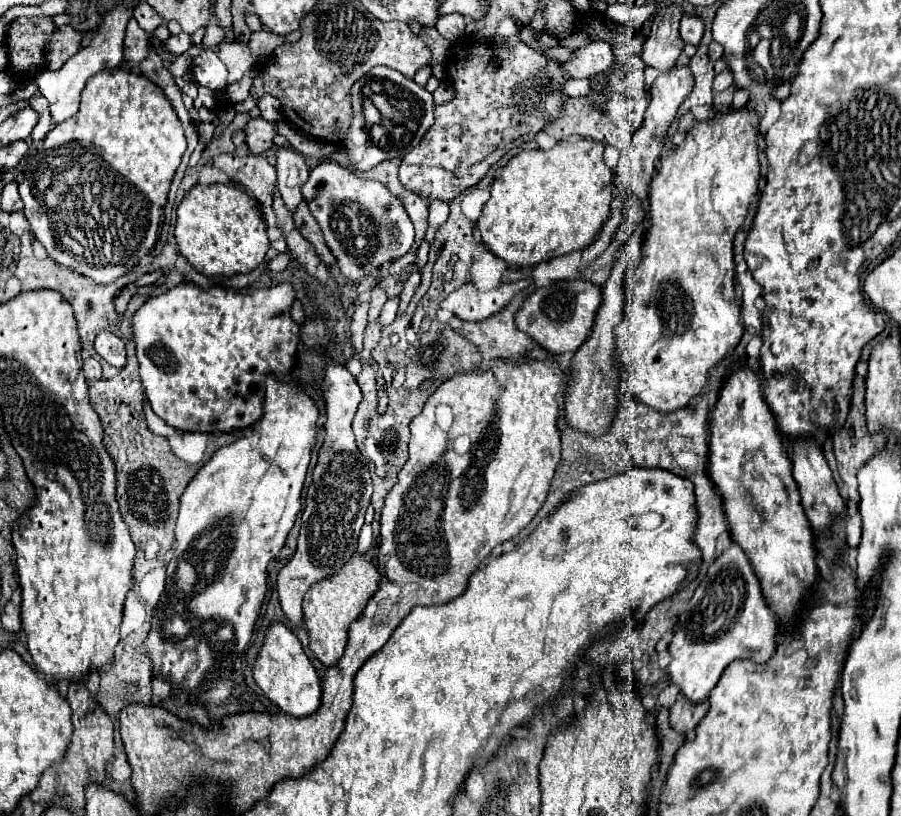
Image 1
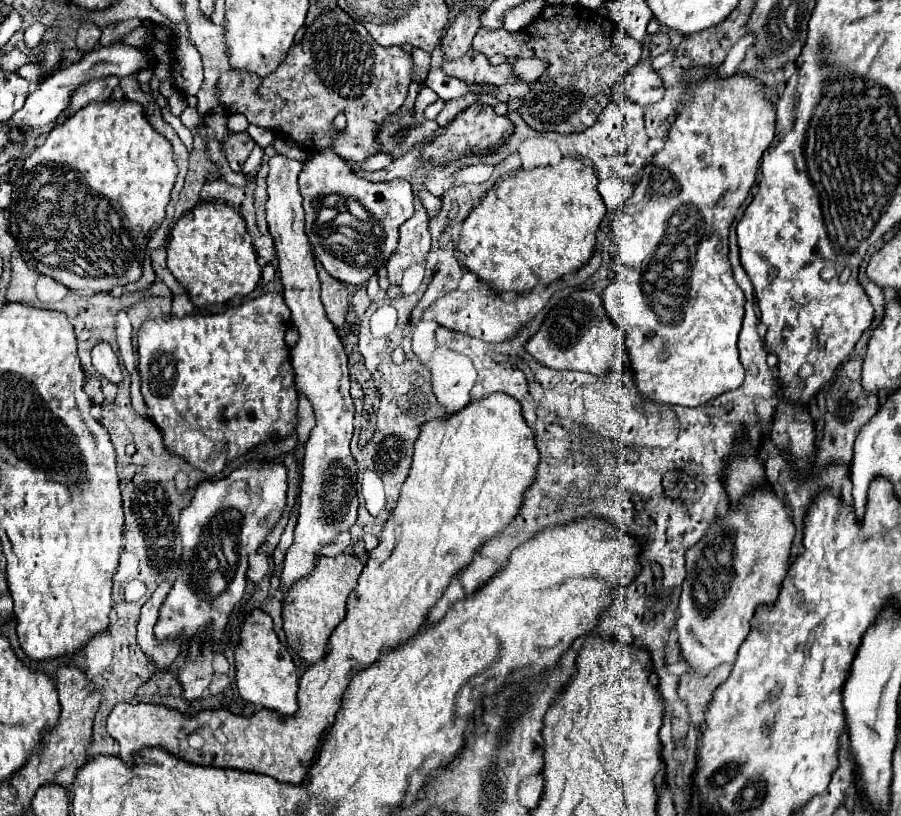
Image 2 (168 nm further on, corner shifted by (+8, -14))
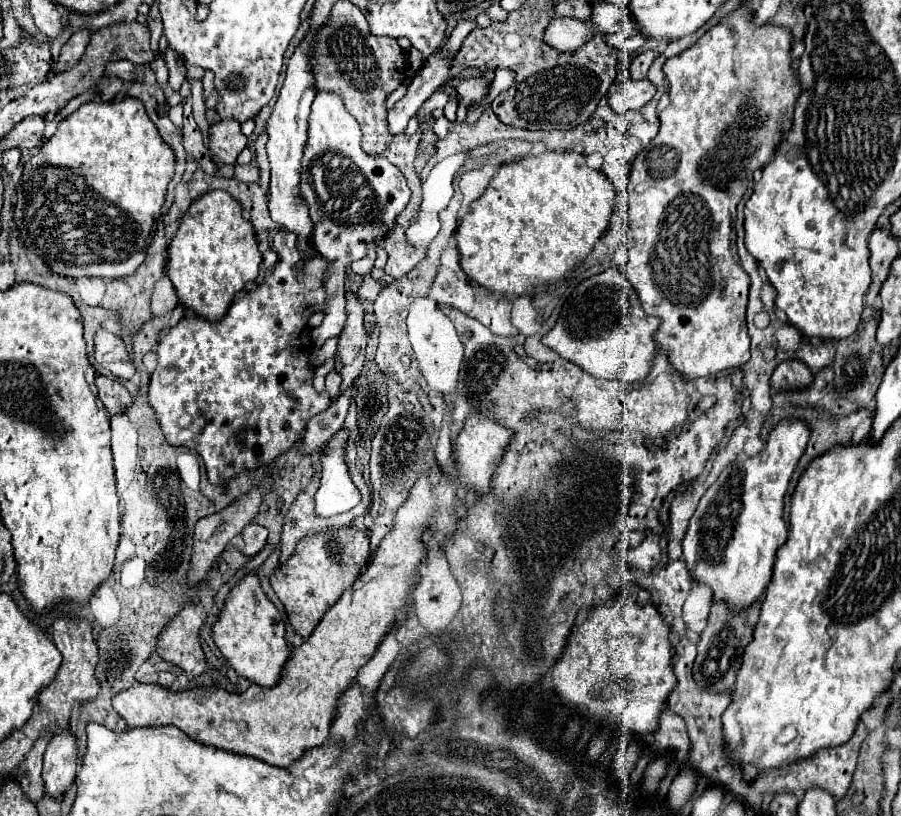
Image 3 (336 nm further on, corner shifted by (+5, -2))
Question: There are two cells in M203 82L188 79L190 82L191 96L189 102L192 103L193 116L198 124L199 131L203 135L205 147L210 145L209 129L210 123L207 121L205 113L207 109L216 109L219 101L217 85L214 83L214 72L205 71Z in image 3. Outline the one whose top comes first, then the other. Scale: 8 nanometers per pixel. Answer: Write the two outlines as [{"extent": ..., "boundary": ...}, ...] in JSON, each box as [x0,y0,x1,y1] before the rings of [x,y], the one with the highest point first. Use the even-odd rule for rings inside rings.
[{"extent":[202,70,219,109],"boundary":[[[206,70],[204,76],[202,85],[206,108],[216,109],[219,101],[219,93],[217,90],[217,85],[214,83],[214,72]]]},{"extent":[188,79,210,148],"boundary":[[[188,79],[188,82],[191,84],[191,96],[189,102],[192,103],[193,116],[198,124],[201,135],[203,135],[205,147],[208,148],[210,145],[210,123],[207,121],[207,116],[205,116],[208,108],[206,108],[203,85],[200,81],[195,81],[194,79]]]}]

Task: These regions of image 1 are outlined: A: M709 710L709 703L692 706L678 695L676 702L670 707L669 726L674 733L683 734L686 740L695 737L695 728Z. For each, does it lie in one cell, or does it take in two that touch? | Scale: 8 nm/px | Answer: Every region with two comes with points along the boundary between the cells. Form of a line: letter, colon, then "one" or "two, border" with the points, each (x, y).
A: one

